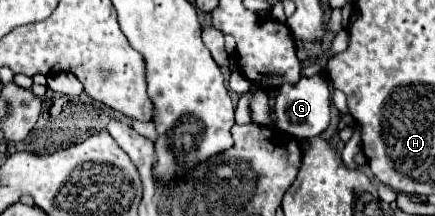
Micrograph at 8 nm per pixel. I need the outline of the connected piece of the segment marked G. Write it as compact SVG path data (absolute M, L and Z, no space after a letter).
M323 73L315 77L301 77L297 83L281 85L279 93L275 97L273 105L275 113L275 127L287 135L293 135L297 139L309 139L317 137L319 133L325 131L329 125L329 115L331 115L331 83Z

